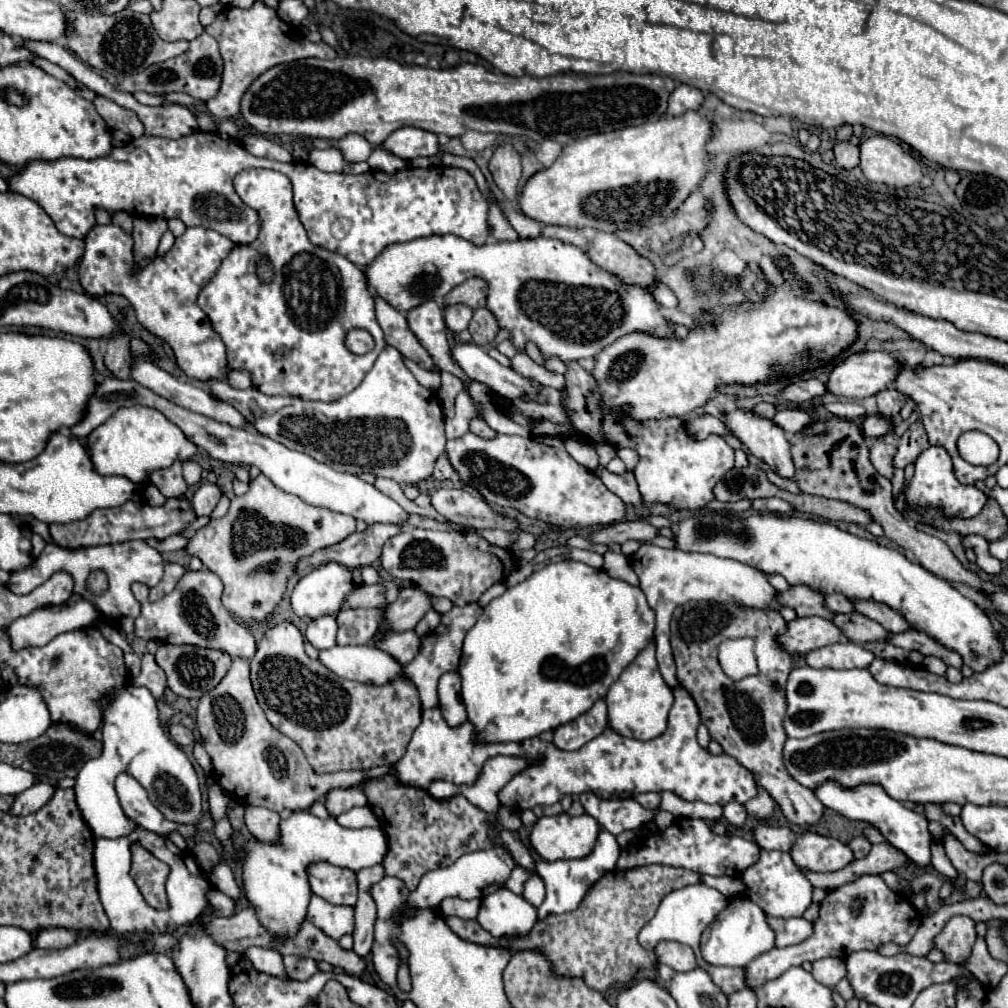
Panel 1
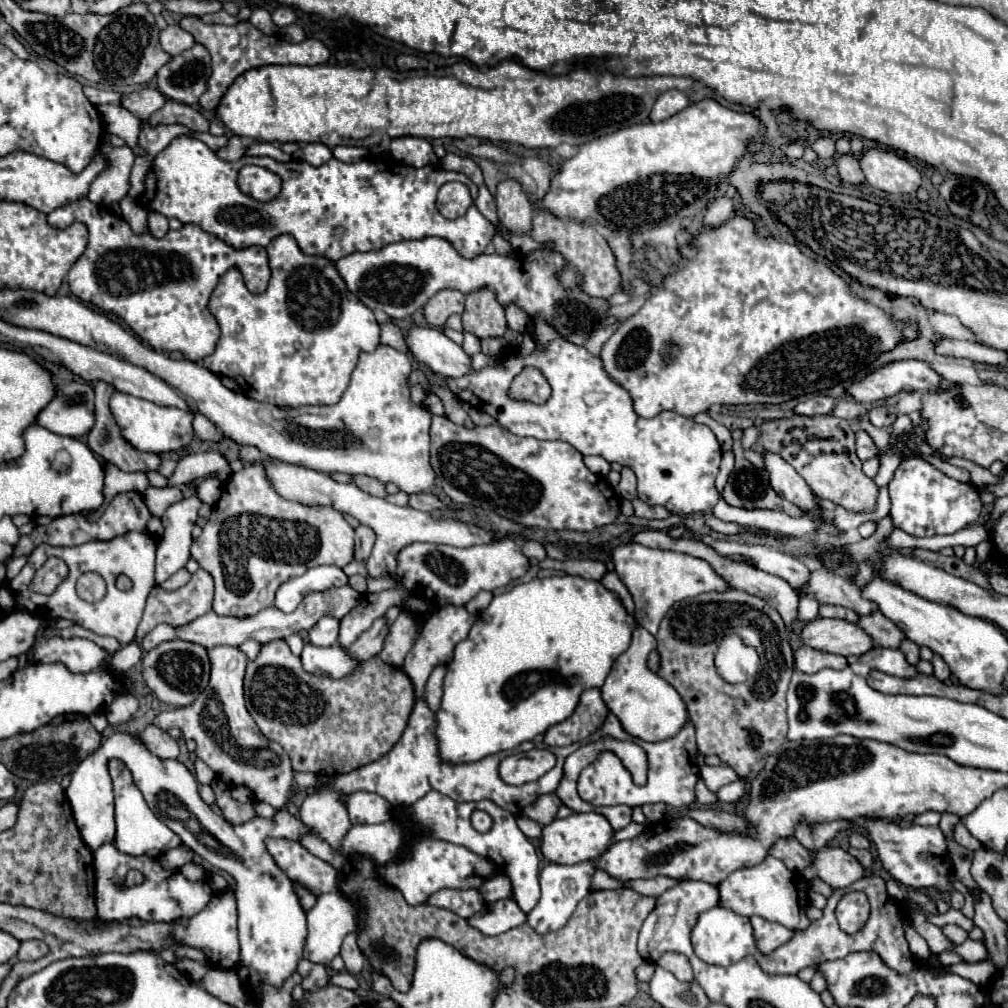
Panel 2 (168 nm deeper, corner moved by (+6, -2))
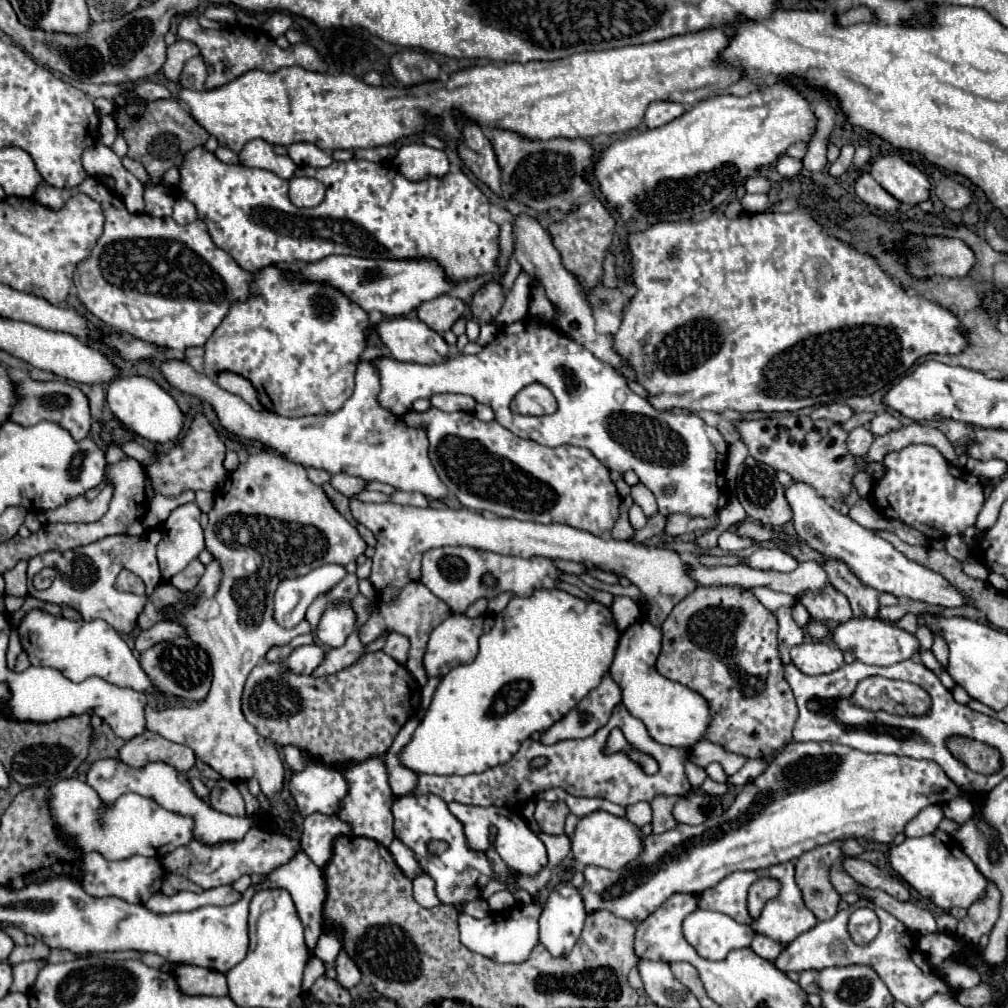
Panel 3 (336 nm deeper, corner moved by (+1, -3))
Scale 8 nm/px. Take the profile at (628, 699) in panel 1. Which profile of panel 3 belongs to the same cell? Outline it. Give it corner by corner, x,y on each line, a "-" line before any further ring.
646,619
636,621
620,635
616,655
610,665
610,673
612,673
612,679
622,689
622,703
634,717
644,721
654,741
662,745
678,747
678,749
684,749
684,747
688,749
704,739
712,719
710,707
700,693
688,689
686,685
666,679
656,671
654,663
658,659
660,645
662,645
660,629

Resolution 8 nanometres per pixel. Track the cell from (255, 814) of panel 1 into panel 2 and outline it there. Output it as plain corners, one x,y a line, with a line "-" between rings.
215,780
211,786
213,786
215,796
217,796
217,806
223,810
223,816
225,816
231,824
239,826
239,824
245,824
247,820
253,820
253,818
257,816
253,804
241,804
241,802
231,800
231,796
229,796
229,786
225,786
223,782

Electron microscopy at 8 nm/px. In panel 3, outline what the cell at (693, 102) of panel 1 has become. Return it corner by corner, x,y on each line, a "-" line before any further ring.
656,101
646,109
644,115
644,125
648,129
656,129
662,127
666,123
670,123
672,119
680,117
684,113
684,105
680,103
672,103
672,101

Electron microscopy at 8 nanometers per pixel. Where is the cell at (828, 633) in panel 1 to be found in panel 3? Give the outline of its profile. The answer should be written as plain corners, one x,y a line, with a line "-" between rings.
850,619
832,631
832,639
840,651
850,651
858,661
870,665
894,665
920,653
920,641
916,635
882,619

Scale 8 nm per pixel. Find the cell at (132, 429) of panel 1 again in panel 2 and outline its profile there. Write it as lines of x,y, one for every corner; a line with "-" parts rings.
115,392
111,396
111,414
121,430
121,436
137,450
141,452
151,452
151,454
165,454
165,452
175,452
185,448
193,440
193,428
191,428
191,416
193,412
185,412
179,408
165,408
157,406
153,402
127,396
121,392

